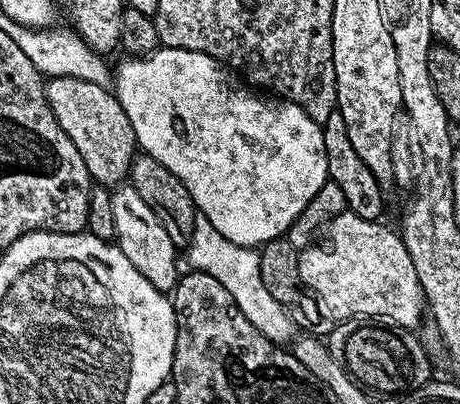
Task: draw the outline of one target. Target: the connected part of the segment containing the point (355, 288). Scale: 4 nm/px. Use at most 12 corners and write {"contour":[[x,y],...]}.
{"contour":[[346,209],[299,251],[321,317],[425,318],[402,237]]}

